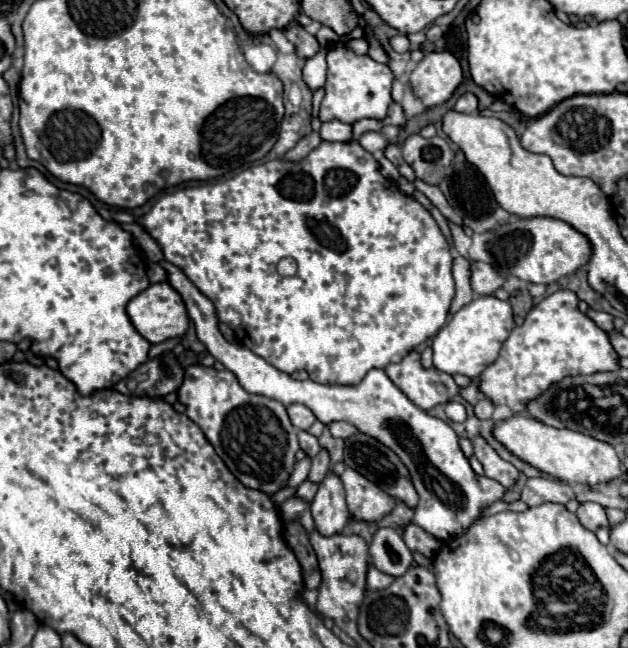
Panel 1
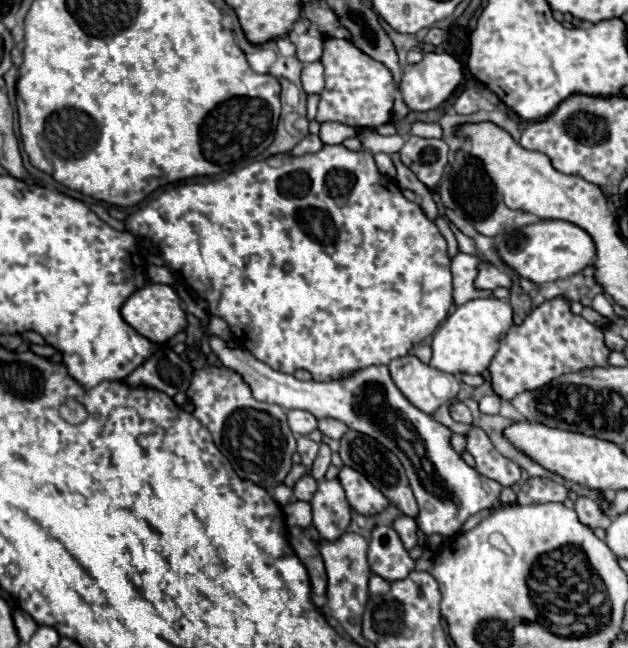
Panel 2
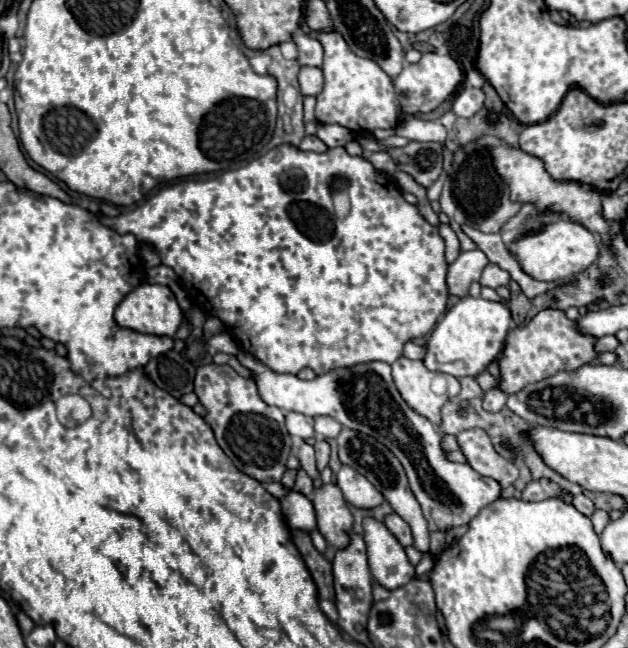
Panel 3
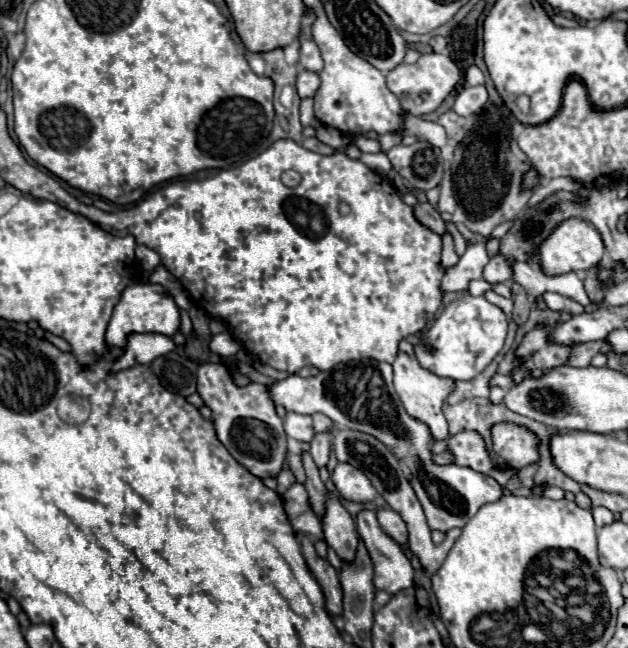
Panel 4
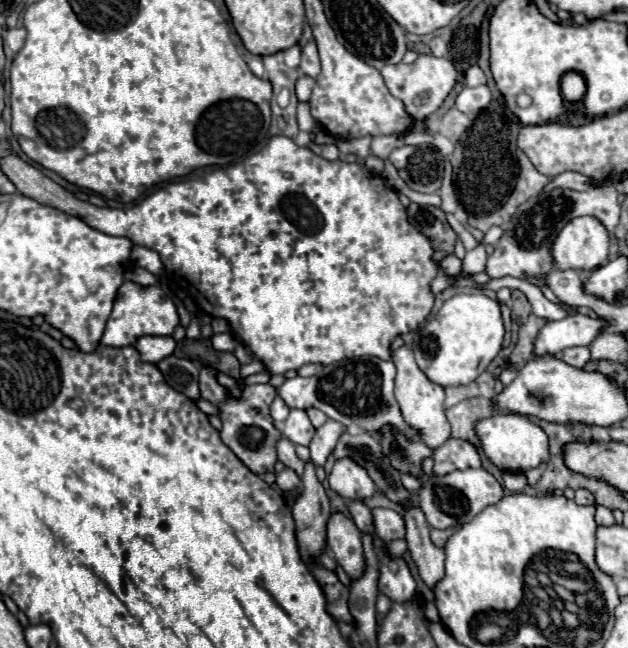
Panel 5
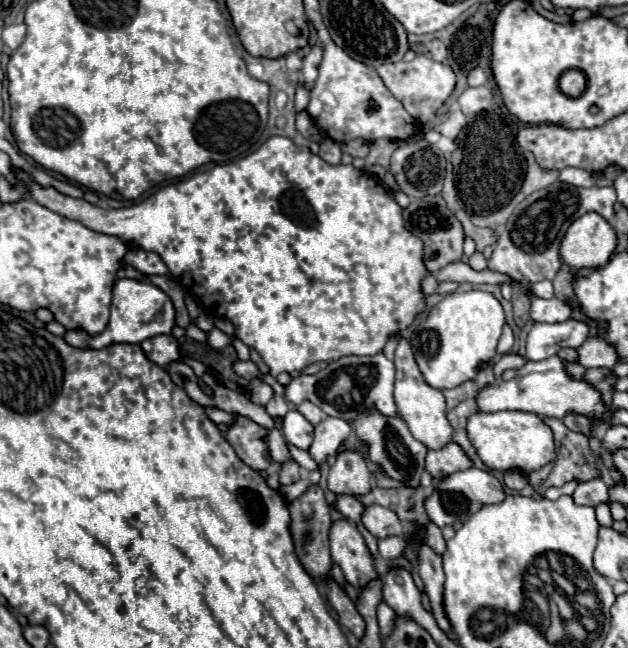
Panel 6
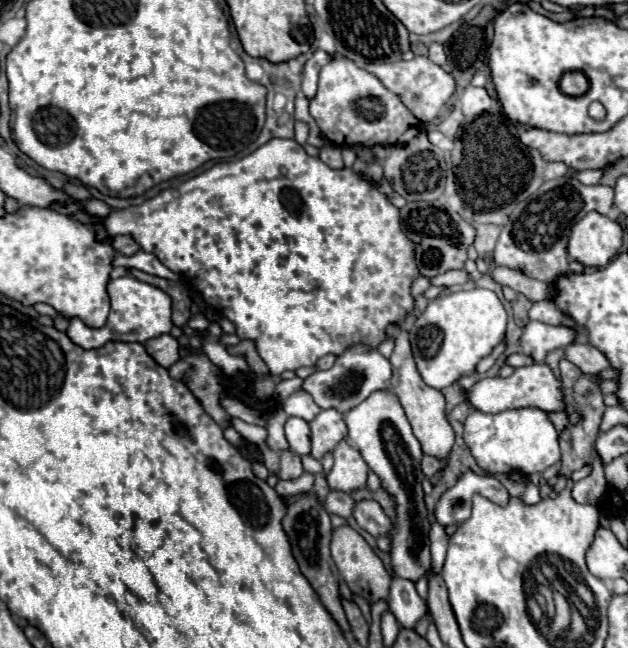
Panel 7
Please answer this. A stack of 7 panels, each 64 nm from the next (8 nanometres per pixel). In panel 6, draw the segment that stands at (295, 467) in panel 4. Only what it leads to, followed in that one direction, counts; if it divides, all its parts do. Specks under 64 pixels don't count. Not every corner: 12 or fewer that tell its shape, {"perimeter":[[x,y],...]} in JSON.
{"perimeter":[[284,440],[268,442],[270,456],[276,462],[290,458]]}

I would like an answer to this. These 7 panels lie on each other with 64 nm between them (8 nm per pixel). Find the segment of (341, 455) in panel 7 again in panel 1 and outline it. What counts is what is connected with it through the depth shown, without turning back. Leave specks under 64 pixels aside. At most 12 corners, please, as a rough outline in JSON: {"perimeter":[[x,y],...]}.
{"perimeter":[[356,470],[340,480],[356,520],[380,520],[394,508],[392,496]]}

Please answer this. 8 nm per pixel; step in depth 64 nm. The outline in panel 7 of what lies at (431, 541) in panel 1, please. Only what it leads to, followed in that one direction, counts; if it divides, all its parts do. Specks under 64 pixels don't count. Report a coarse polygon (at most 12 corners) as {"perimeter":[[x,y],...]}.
{"perimeter":[[374,500],[356,502],[352,516],[372,536],[388,534],[392,520]]}

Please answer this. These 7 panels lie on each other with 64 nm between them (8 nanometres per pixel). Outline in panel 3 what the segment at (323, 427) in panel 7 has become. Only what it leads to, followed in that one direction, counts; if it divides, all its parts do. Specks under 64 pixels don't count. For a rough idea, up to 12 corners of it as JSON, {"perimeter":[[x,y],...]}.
{"perimeter":[[316,440],[318,470],[328,466],[330,444],[326,440]]}

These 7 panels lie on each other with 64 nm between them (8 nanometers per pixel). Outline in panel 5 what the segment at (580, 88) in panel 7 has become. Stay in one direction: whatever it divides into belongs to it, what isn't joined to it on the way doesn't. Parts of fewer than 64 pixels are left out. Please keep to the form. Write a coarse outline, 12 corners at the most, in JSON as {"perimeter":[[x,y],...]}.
{"perimeter":[[566,72],[560,90],[568,102],[584,98],[584,78]]}

